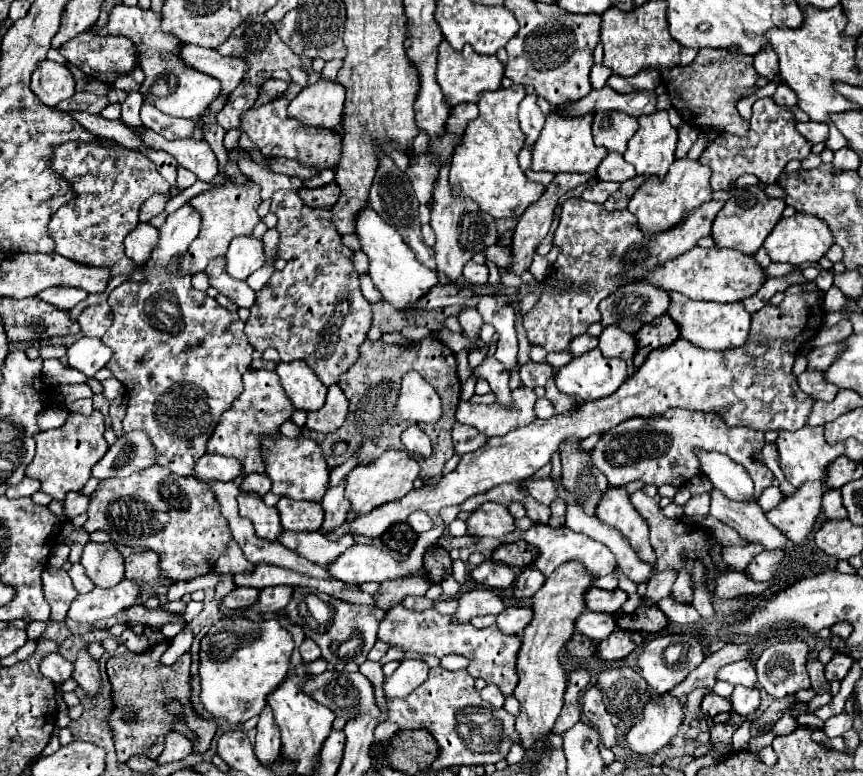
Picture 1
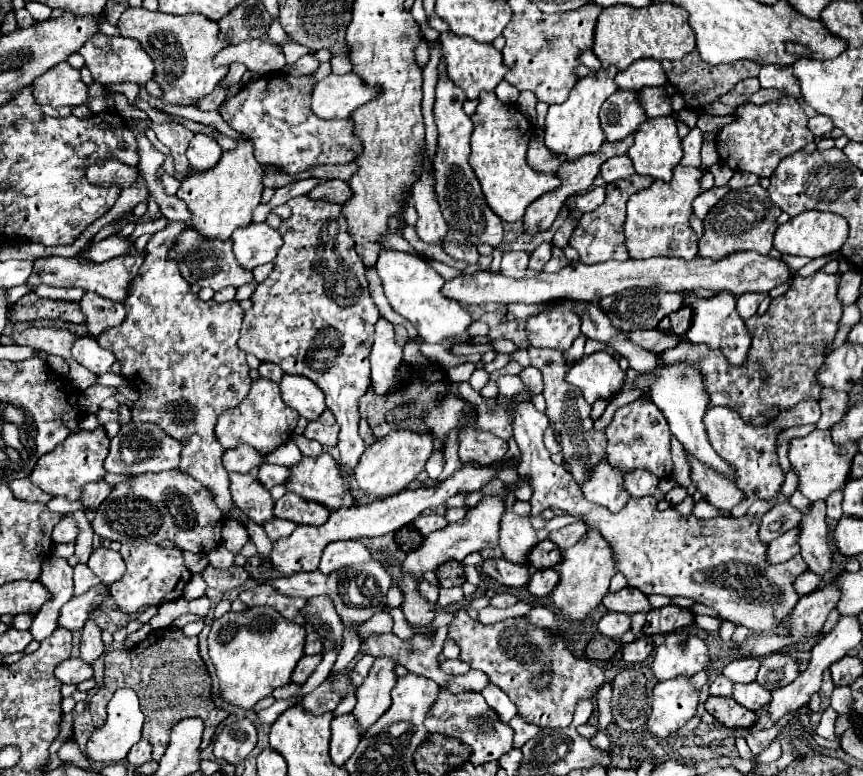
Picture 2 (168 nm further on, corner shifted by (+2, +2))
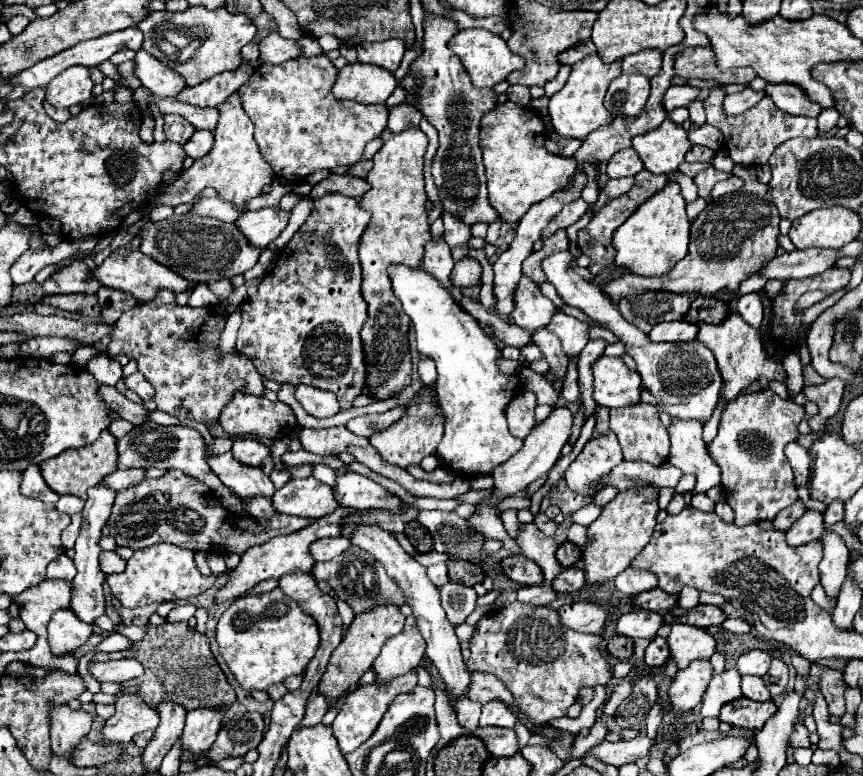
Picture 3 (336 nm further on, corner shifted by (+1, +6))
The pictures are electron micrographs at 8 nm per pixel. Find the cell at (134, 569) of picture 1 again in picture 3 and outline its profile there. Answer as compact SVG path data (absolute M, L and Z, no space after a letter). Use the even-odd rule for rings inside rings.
M153 544L149 548L139 548L129 560L121 574L107 576L107 584L113 596L125 608L141 608L149 604L161 604L167 600L183 600L201 594L215 584L215 576L203 578L193 560L193 552L173 546L173 544Z

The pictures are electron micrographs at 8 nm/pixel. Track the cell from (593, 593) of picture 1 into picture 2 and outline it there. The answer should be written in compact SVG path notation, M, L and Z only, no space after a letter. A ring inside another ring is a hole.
M626 586L622 592L606 594L602 604L612 612L624 612L624 614L636 614L636 612L646 614L652 608L648 596L638 588L630 588L630 586Z

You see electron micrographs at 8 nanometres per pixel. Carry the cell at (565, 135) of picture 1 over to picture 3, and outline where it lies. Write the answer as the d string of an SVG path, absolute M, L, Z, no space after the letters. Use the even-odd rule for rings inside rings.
M597 54L587 56L585 60L573 64L573 72L565 86L549 98L549 116L553 122L553 128L563 138L577 138L583 140L593 130L611 124L611 114L603 106L603 96L611 84L613 78L621 74L621 60L615 60L611 64L605 64Z

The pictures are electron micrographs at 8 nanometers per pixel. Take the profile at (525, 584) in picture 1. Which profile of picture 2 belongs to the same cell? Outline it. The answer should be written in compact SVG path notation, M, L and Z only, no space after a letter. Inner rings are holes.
M548 568L548 570L536 570L528 582L528 590L530 594L542 598L542 596L548 596L560 582L560 576L554 568Z

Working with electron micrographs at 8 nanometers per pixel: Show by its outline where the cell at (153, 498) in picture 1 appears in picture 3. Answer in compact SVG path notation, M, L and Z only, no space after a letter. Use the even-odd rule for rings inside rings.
M169 470L161 478L145 478L137 486L117 492L107 526L109 534L119 546L129 546L133 550L159 542L169 542L181 548L189 548L193 552L235 552L241 556L251 546L265 544L273 536L297 532L311 522L313 518L287 514L277 514L271 520L257 520L251 516L241 520L237 516L231 518L231 514L219 506L219 502L213 498L211 490L203 482L179 470Z

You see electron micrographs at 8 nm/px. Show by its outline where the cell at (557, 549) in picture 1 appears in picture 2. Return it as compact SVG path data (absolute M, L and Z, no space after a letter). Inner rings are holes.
M576 522L576 524L564 526L564 528L556 530L556 532L552 532L550 540L554 540L560 550L566 550L566 548L574 546L584 534L586 534L586 524L584 522Z

